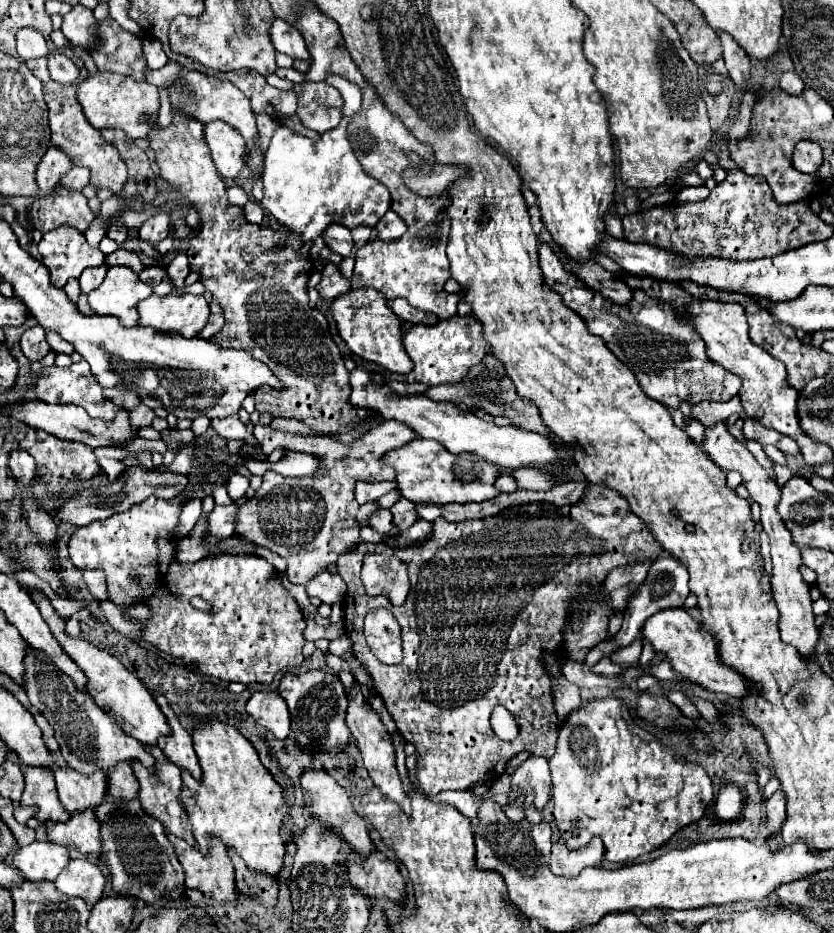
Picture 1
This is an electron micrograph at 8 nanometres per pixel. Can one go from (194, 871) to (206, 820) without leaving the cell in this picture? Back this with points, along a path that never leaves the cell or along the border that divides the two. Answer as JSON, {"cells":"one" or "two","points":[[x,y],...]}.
{"cells":"two","points":[[197,846],[200,850],[200,853],[207,855],[212,840]]}

